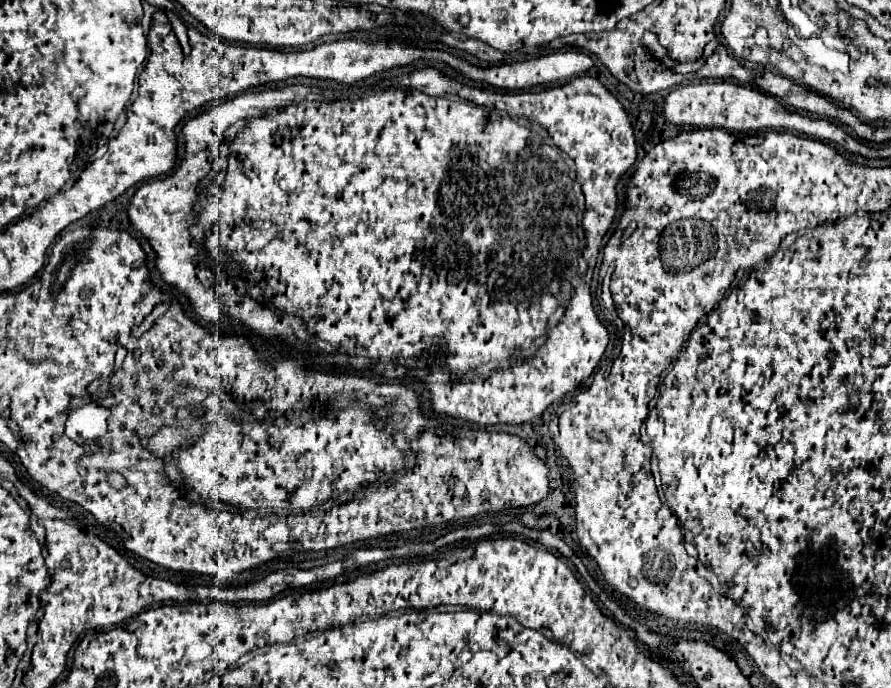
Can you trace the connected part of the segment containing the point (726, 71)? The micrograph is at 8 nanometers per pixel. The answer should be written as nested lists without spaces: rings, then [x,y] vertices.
[[[720,44],[716,51],[706,60],[707,67],[702,67],[696,76],[700,78],[734,78],[741,83],[754,83],[752,73],[742,67],[729,54],[723,44]]]

